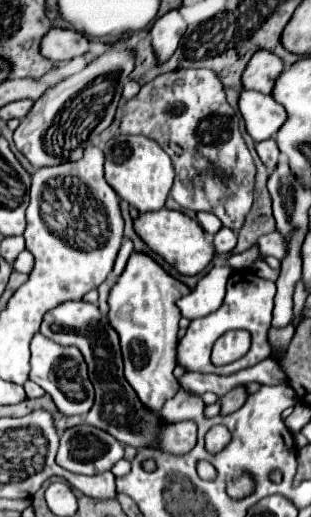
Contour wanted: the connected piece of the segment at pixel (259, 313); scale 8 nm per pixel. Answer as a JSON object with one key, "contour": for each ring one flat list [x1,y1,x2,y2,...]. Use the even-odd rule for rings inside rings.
{"contour":[[237,270,231,274,227,282,227,294,223,298,223,304,219,310,215,310,209,316,197,318,191,322,187,328,187,334,181,338,179,348,177,348,177,358,179,364,185,366,191,372,211,372,211,374,233,374,237,370,249,368,265,358,271,356,269,348,269,328,271,328,271,310,273,310,273,296,275,296,275,282,265,280,257,276,253,270],[227,330,247,330,251,334,251,350,237,362,225,364,225,366,215,366,211,362,211,348,219,336,223,336]]}

